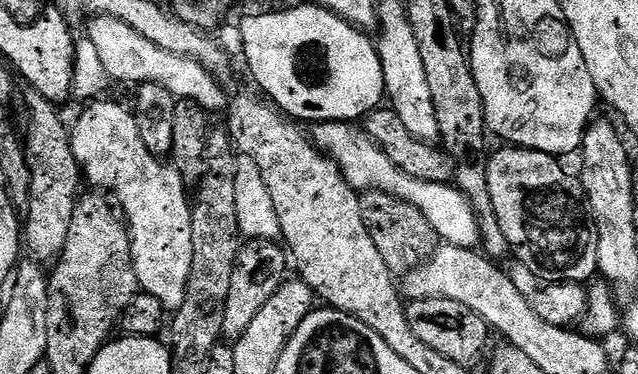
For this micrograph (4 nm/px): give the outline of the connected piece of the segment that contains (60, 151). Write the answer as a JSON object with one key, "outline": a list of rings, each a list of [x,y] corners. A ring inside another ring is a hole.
{"outline":[[[27,90],[23,104],[27,107],[25,147],[31,167],[31,197],[25,209],[21,240],[26,251],[27,248],[31,251],[28,252],[30,259],[51,266],[65,250],[65,238],[69,238],[69,222],[73,222],[75,201],[81,192],[81,169],[74,158],[68,125],[63,125],[63,116],[55,109],[58,107],[34,90]]]}

